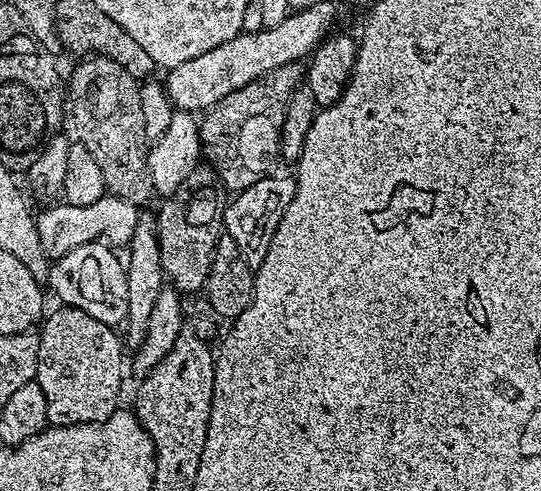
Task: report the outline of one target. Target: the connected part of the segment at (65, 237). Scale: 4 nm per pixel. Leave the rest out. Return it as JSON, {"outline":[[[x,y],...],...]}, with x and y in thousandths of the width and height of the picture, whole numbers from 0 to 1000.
{"outline":[[[201,393],[170,418],[133,418],[109,409],[102,422],[68,432],[67,452],[74,475],[74,499],[94,530],[118,523],[122,515],[131,515],[133,507],[142,507],[148,499],[179,495],[187,487],[203,499],[216,499],[214,495],[233,499],[238,497],[244,475],[251,475],[257,436],[257,415],[218,405]]]}

